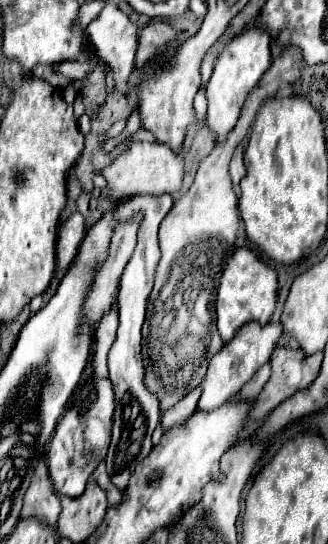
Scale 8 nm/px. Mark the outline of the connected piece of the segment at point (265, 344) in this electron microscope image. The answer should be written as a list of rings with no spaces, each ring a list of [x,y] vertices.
[[[248,323],[244,325],[236,337],[226,343],[222,347],[220,353],[216,353],[212,359],[210,359],[210,365],[208,365],[208,373],[202,381],[202,397],[198,401],[198,409],[202,411],[210,411],[210,409],[216,409],[220,407],[222,403],[226,403],[228,399],[232,399],[248,381],[250,377],[272,357],[272,351],[276,349],[278,345],[278,339],[282,337],[282,323],[268,323],[268,325],[256,325],[256,323]]]

